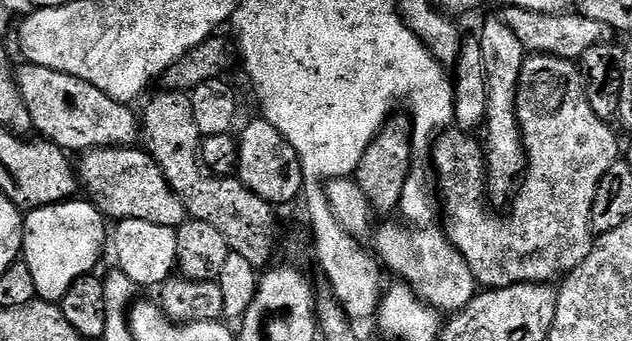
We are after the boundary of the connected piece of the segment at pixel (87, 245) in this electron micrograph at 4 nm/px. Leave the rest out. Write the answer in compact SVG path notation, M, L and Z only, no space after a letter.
M85 198L27 211L22 226L22 256L36 282L39 300L60 302L76 278L95 271L102 247L108 244L108 220Z

